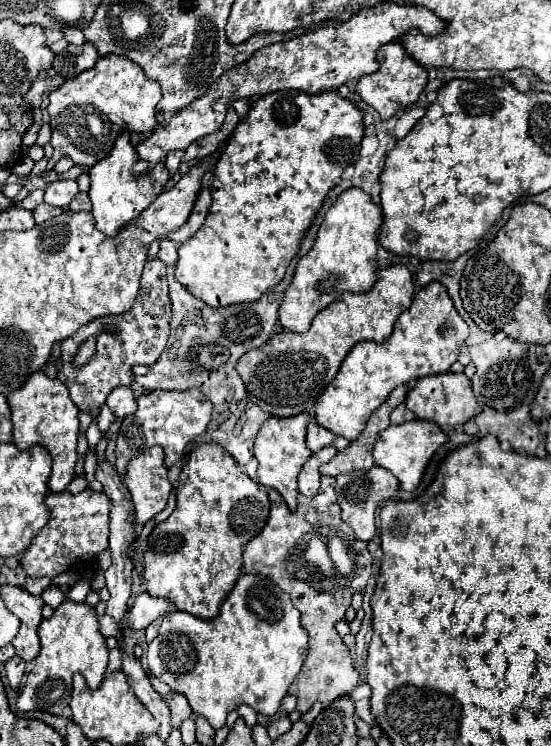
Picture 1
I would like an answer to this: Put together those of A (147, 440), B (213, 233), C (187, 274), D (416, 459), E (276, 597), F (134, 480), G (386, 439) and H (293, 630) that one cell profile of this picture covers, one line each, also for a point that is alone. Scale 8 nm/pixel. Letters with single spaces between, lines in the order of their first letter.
A
B C
D G
E H
F

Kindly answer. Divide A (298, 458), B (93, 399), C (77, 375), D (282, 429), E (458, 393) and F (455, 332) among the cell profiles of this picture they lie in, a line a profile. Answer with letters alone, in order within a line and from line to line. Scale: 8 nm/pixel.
A D
B C
E
F

